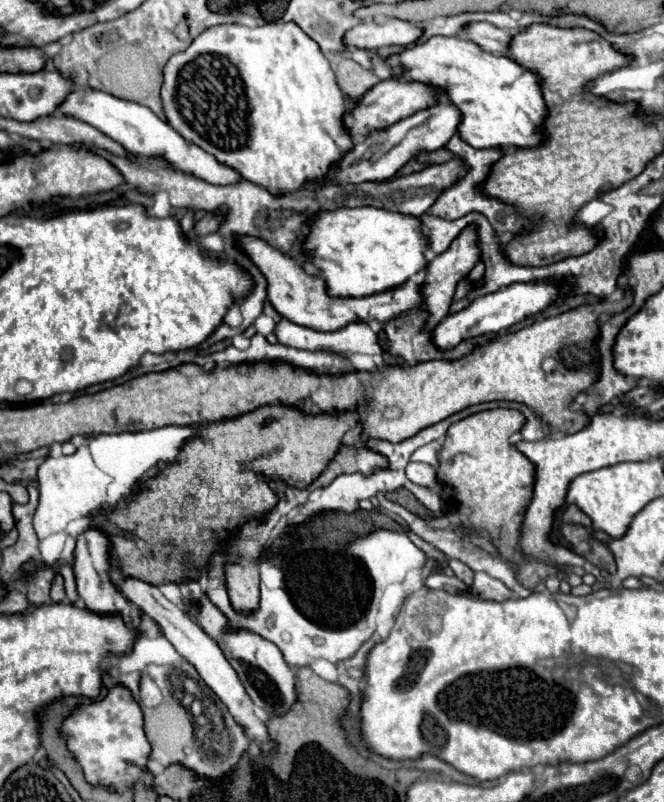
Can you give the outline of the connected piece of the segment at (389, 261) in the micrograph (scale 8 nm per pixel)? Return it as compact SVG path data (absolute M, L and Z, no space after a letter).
M372 206L318 212L316 218L310 220L310 234L304 242L304 250L308 252L312 264L328 280L328 292L332 292L332 296L370 296L370 294L386 292L402 286L410 276L424 270L428 264L426 262L428 238L422 232L422 220L416 216L372 208Z

